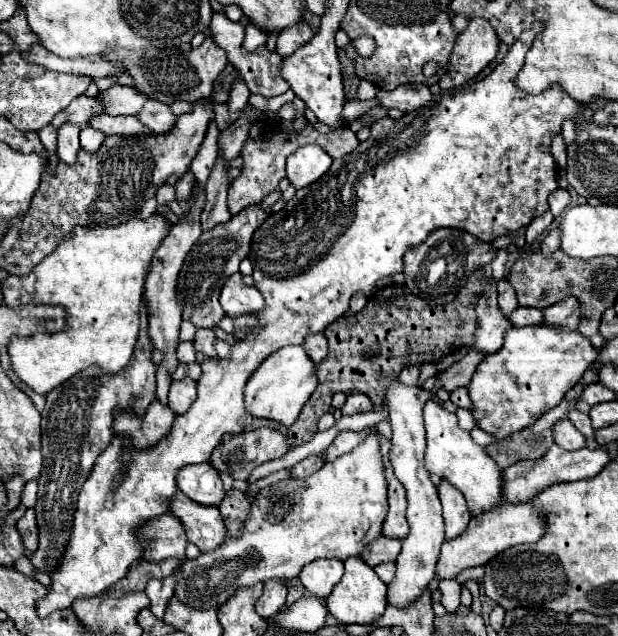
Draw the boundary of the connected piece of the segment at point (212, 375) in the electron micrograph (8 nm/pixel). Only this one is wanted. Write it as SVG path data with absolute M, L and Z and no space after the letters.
M535 21L529 29L525 29L525 31L521 33L521 37L509 47L505 59L503 59L503 61L501 61L501 63L499 63L485 79L475 81L475 83L463 87L461 91L457 91L457 93L453 93L453 95L443 95L443 97L441 97L435 105L431 105L431 107L423 107L423 109L415 109L415 111L411 111L411 113L405 113L401 119L383 117L383 119L375 121L375 123L373 123L371 137L369 137L367 141L363 141L351 155L345 155L343 159L335 159L333 165L331 165L331 169L321 177L321 181L317 179L317 181L311 183L309 187L299 189L297 195L295 195L291 201L287 201L285 209L281 209L279 213L271 213L269 219L255 231L253 241L251 241L249 261L253 263L253 279L259 279L259 287L257 287L257 289L259 289L259 291L263 293L263 297L265 297L265 307L263 307L263 311L257 313L257 317L259 317L259 321L261 321L259 327L255 327L243 341L237 341L237 345L231 347L231 357L229 357L229 359L211 359L211 357L209 357L209 359L201 365L203 375L201 375L201 379L197 381L197 399L195 399L195 403L191 405L191 409L189 409L185 415L179 415L179 417L175 419L171 433L169 433L161 443L157 443L155 447L151 447L151 449L147 449L147 451L137 451L137 449L133 449L131 465L129 465L129 471L125 473L127 477L123 477L123 483L121 483L115 491L111 491L109 487L111 487L111 483L113 483L113 479L117 477L117 471L119 471L119 467L121 467L119 449L123 447L125 437L119 435L119 437L111 443L111 447L107 447L107 451L103 451L103 455L99 455L97 463L95 463L95 471L91 471L87 483L81 487L81 493L79 493L79 503L77 503L77 511L75 511L75 519L73 519L73 535L71 535L71 541L69 541L69 547L67 547L67 553L65 553L67 557L63 559L63 563L61 563L61 567L55 571L55 575L51 575L53 585L51 585L51 589L49 589L49 595L37 601L37 613L39 613L41 617L47 617L49 613L53 613L53 611L57 611L57 609L67 609L67 607L71 607L71 603L73 603L77 597L103 595L107 589L111 589L115 583L119 583L119 581L127 575L129 567L131 567L137 559L143 557L145 543L139 539L141 523L143 523L145 519L153 519L153 517L159 517L159 515L163 515L163 513L169 511L171 499L173 499L175 493L177 493L175 475L179 473L179 469L183 469L185 465L209 461L211 451L221 443L221 439L223 439L225 433L237 435L237 433L241 433L245 427L251 425L253 415L245 409L245 399L243 399L243 397L245 397L245 385L247 385L249 377L255 373L255 369L257 369L271 353L279 351L279 349L285 347L285 345L301 345L303 339L305 339L307 335L323 333L323 331L327 329L329 323L333 323L335 319L339 319L341 315L347 313L349 299L351 299L355 293L363 293L363 295L367 297L367 295L371 295L371 293L377 289L377 281L379 281L379 279L403 271L403 255L405 255L411 247L423 243L423 239L427 239L427 235L431 235L431 231L435 231L435 229L439 229L439 227L453 227L453 229L463 229L463 231L475 235L477 239L493 241L495 237L511 235L513 231L519 231L519 229L527 227L535 217L539 217L539 215L543 215L545 211L549 211L547 197L549 197L555 189L559 189L559 185L557 185L557 165L555 165L555 159L553 159L553 155L551 155L551 141L553 141L555 135L559 135L561 123L563 123L563 121L567 121L567 119L577 119L577 117L583 113L583 109L587 109L589 105L599 103L599 99L591 99L589 103L579 103L579 101L571 99L571 97L567 95L567 91L563 91L563 87L559 87L559 85L551 85L551 87L547 87L545 91L541 91L539 95L529 95L527 91L523 91L523 89L519 89L519 87L515 85L515 79L517 79L517 75L519 75L519 71L521 71L521 67L523 67L525 53L531 49L533 39L537 37L537 33L541 33L541 29L543 29L543 23L541 23L541 21Z

